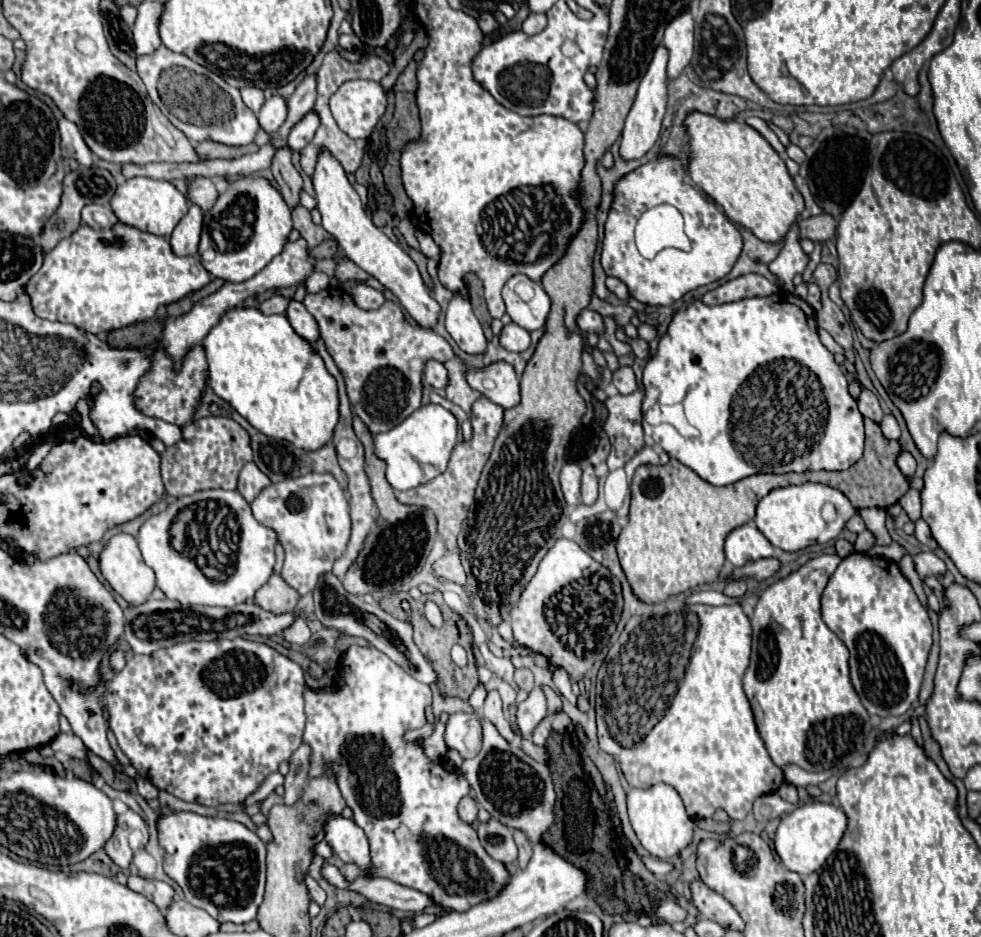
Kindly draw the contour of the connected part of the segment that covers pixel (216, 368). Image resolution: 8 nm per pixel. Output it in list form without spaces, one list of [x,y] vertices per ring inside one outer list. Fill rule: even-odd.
[[[232,308],[202,342],[210,366],[210,388],[224,398],[242,418],[270,438],[292,442],[302,450],[320,450],[332,442],[338,424],[336,380],[308,340],[298,336],[284,314],[264,316],[258,308]]]

